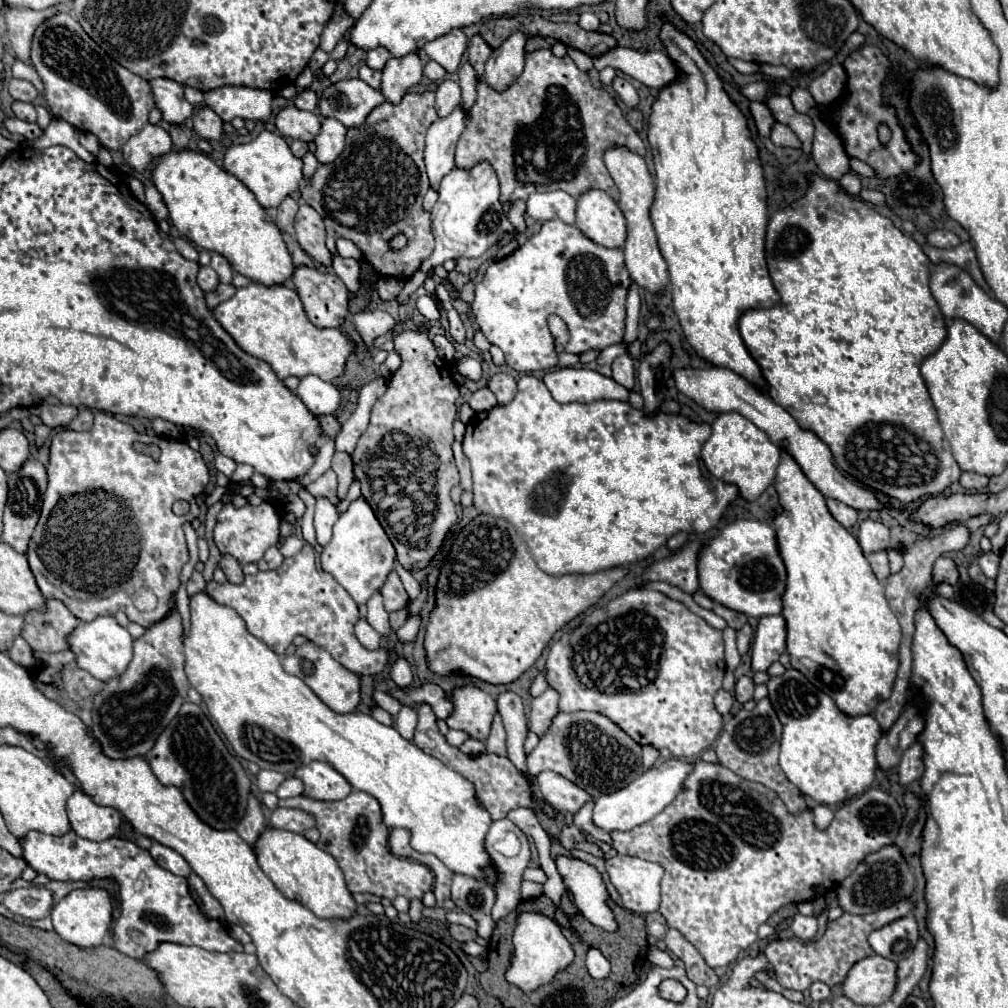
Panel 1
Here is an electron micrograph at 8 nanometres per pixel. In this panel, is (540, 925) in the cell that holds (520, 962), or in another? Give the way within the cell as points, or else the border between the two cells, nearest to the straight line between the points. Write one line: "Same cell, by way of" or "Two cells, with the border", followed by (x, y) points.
Same cell, by way of (526, 944)

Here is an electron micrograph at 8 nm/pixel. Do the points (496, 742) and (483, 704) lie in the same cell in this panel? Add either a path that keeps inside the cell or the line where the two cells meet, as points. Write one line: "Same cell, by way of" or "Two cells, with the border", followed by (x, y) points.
Two cells, with the border (484, 742), (487, 741), (488, 736), (491, 732), (491, 727), (494, 718), (496, 717), (496, 714), (498, 714)

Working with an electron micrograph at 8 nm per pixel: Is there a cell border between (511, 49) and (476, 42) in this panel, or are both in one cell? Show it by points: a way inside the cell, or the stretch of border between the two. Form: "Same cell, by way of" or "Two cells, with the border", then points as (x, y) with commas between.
Two cells, with the border (482, 78), (482, 76), (484, 75), (485, 63), (489, 60), (489, 57), (492, 55), (492, 50)

